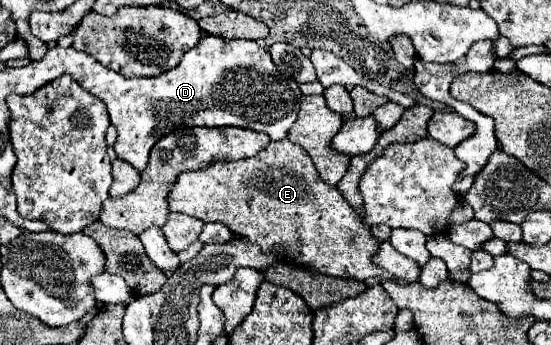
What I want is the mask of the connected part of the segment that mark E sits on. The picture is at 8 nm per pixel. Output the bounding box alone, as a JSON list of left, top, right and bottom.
[168,138,393,280]

